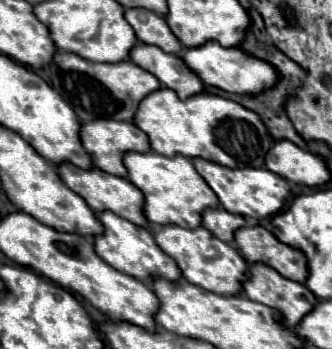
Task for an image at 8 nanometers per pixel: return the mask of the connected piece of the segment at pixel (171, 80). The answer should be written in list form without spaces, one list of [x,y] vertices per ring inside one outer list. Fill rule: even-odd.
[[[136,42],[128,58],[136,66],[154,74],[160,80],[160,84],[172,88],[182,100],[200,94],[204,90],[204,82],[190,68],[186,68],[180,56],[166,54],[158,46]]]

